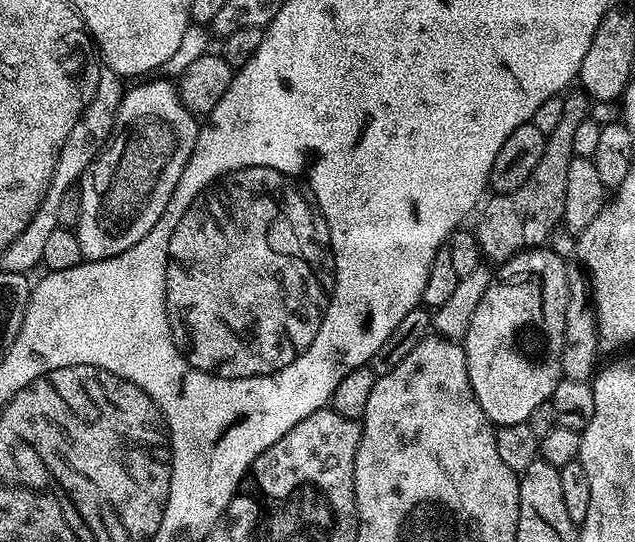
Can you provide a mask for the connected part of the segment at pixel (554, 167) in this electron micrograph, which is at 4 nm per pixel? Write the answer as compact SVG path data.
M566 91L559 126L555 126L555 130L546 135L543 158L539 158L539 166L535 166L531 178L527 178L527 182L523 182L519 190L511 190L511 194L493 194L484 201L480 209L481 217L480 212L476 217L475 235L486 261L504 262L531 248L540 248L548 241L552 230L561 224L563 202L567 198L567 166L571 166L574 158L571 142L575 138L579 122L590 119L589 107L591 101L584 92Z

